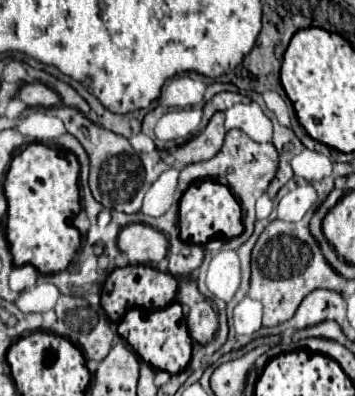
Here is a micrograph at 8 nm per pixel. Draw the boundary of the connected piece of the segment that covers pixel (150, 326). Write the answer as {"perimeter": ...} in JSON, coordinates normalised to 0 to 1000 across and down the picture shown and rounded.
{"perimeter":[[[490,760],[485,770],[417,790],[411,780],[372,780],[355,790],[355,801],[332,816],[332,846],[349,851],[366,876],[417,912],[434,932],[473,937],[473,942],[507,942],[535,917],[541,891],[541,856],[524,826],[524,806],[513,790],[513,770]]]}

